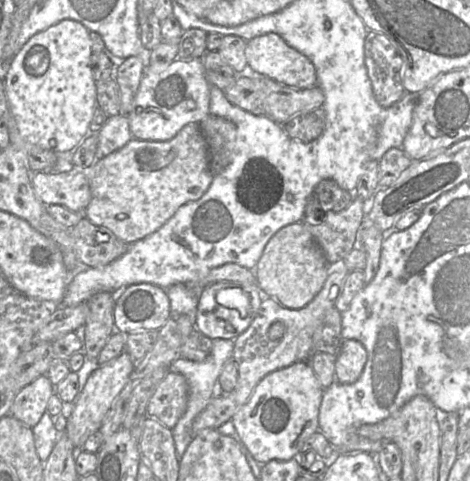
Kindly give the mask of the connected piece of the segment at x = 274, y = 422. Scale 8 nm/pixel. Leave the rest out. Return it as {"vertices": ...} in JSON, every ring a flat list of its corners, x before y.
{"vertices":[[299,361,291,364,288,367,271,372,266,375,255,387,249,400,232,416,231,421,233,422,236,432,241,440,241,442,246,446,248,451,251,453,253,458,260,464,265,464,271,460,290,460,296,457,298,454,304,455,306,452,301,453,306,440,315,432,319,430,319,409,322,402,323,393,325,388,319,382,316,374,314,373,309,361]]}

